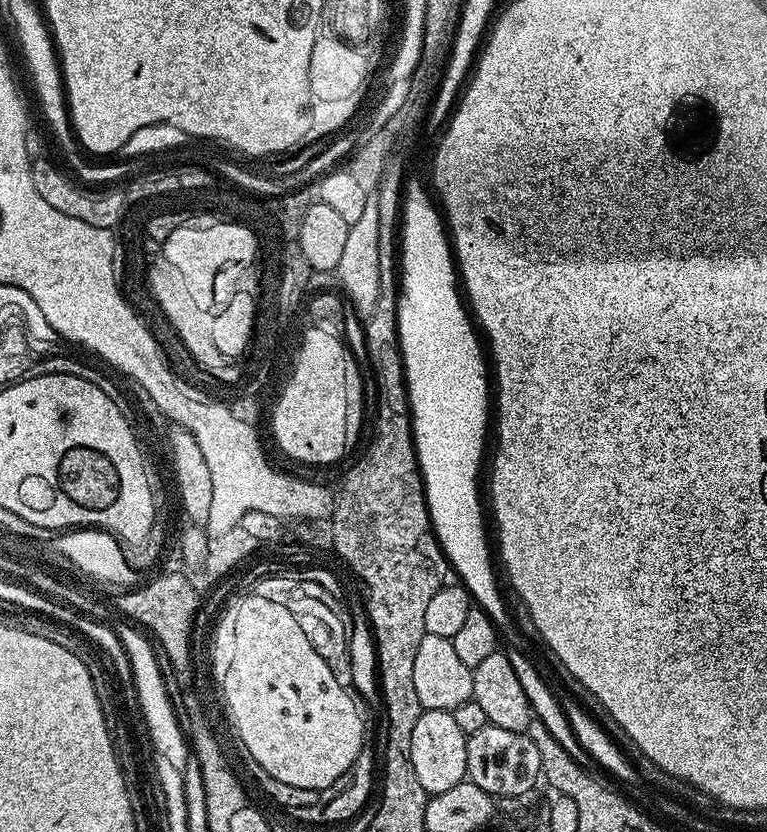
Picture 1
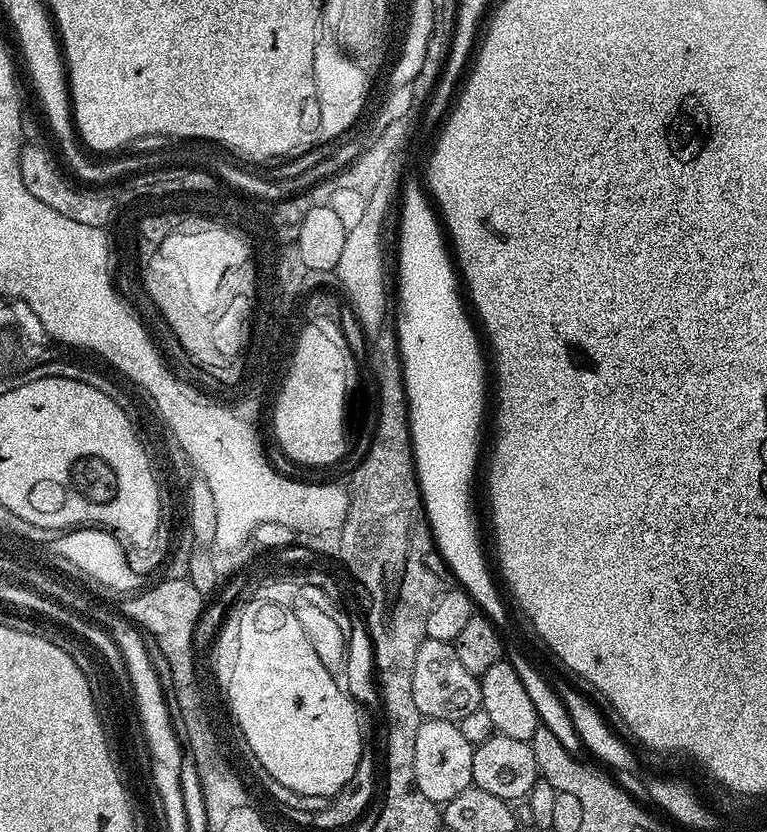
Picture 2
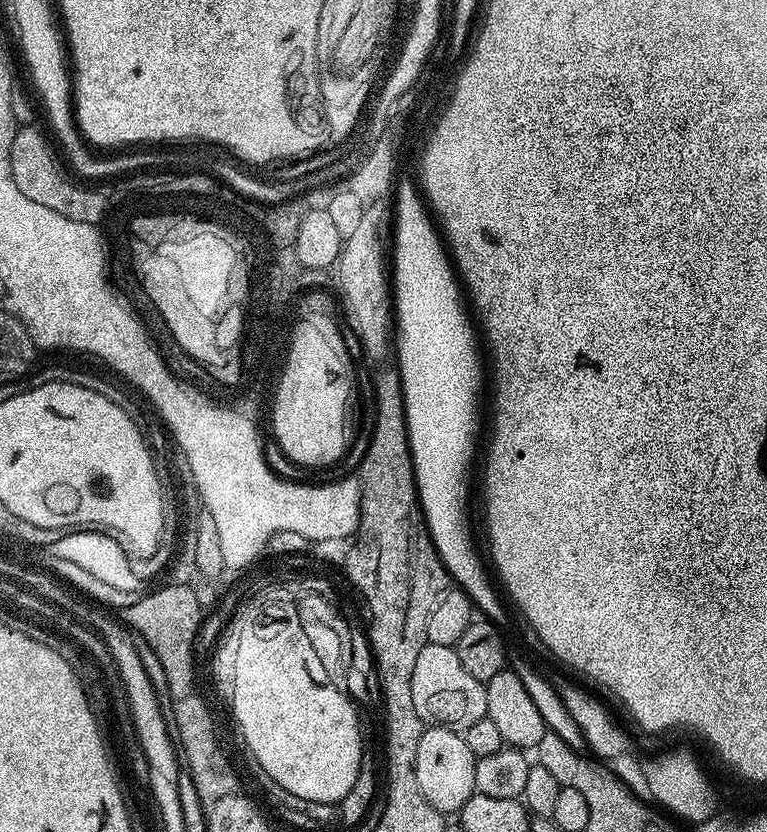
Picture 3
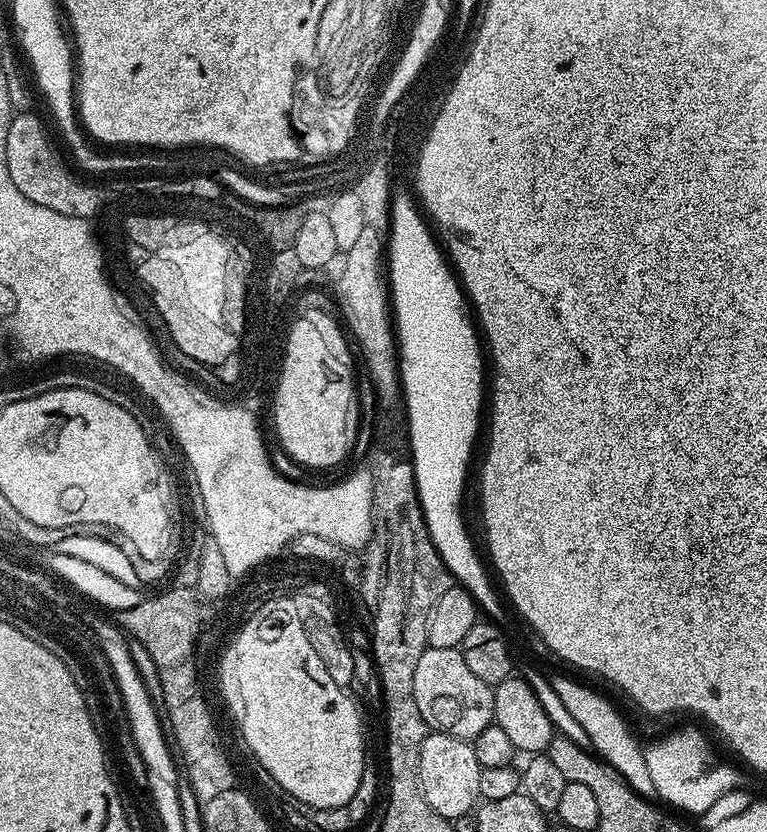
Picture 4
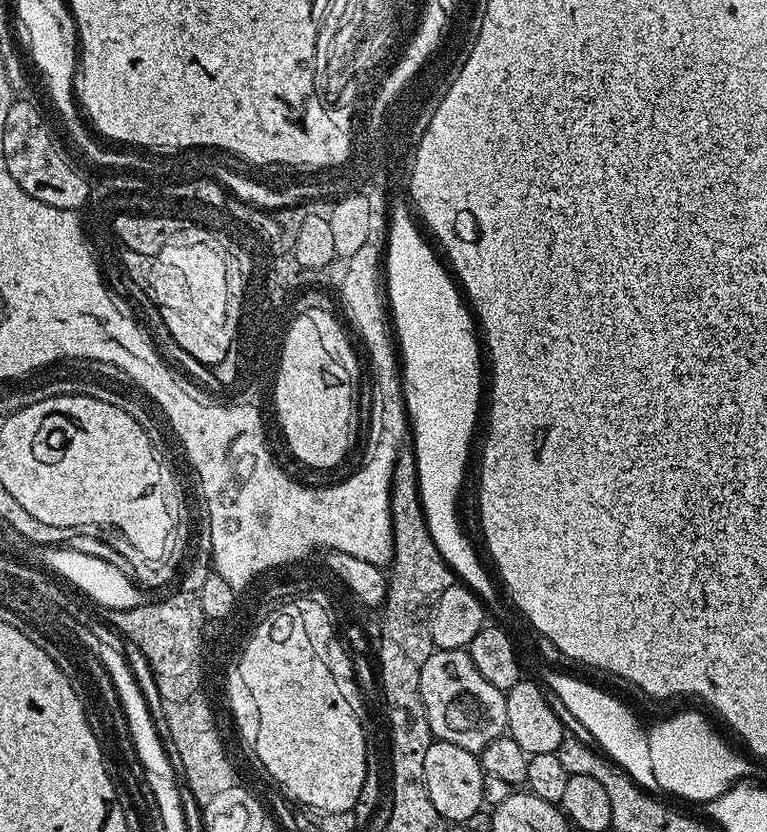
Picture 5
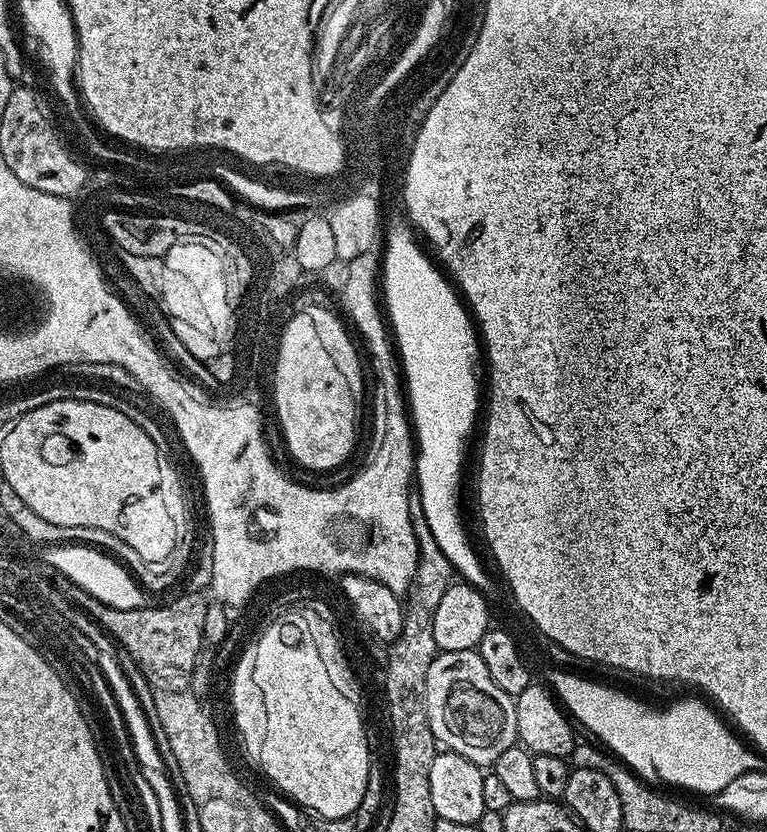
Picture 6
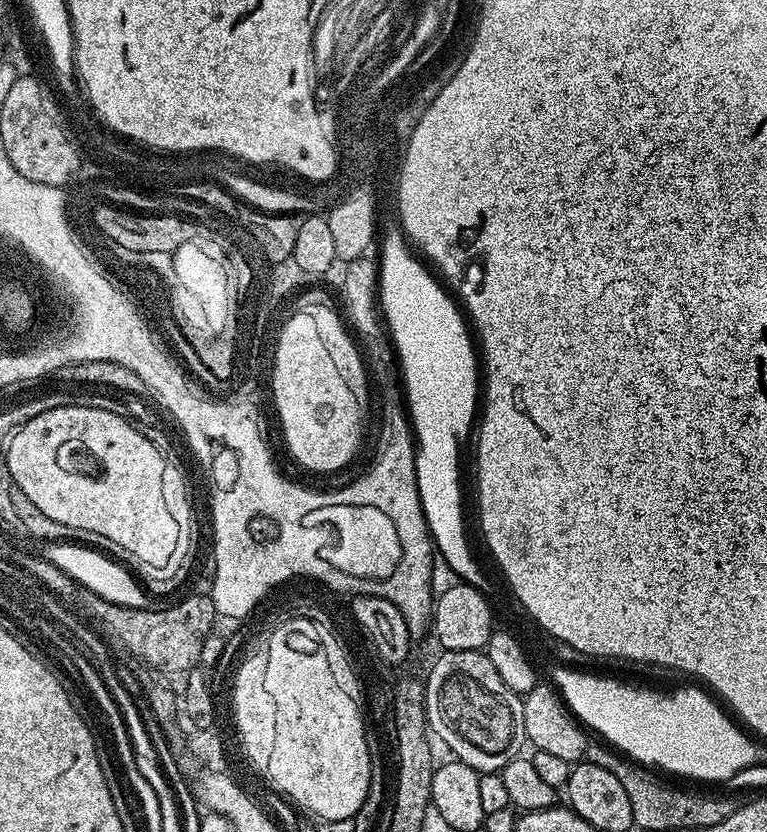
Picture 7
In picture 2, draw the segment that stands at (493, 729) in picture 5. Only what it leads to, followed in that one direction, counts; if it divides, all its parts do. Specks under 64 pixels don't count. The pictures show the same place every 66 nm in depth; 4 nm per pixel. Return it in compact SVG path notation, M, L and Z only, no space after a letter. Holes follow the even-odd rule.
M425 638L422 646L418 646L418 658L414 658L414 703L421 717L430 720L459 722L481 709L479 679L462 666L449 641Z

